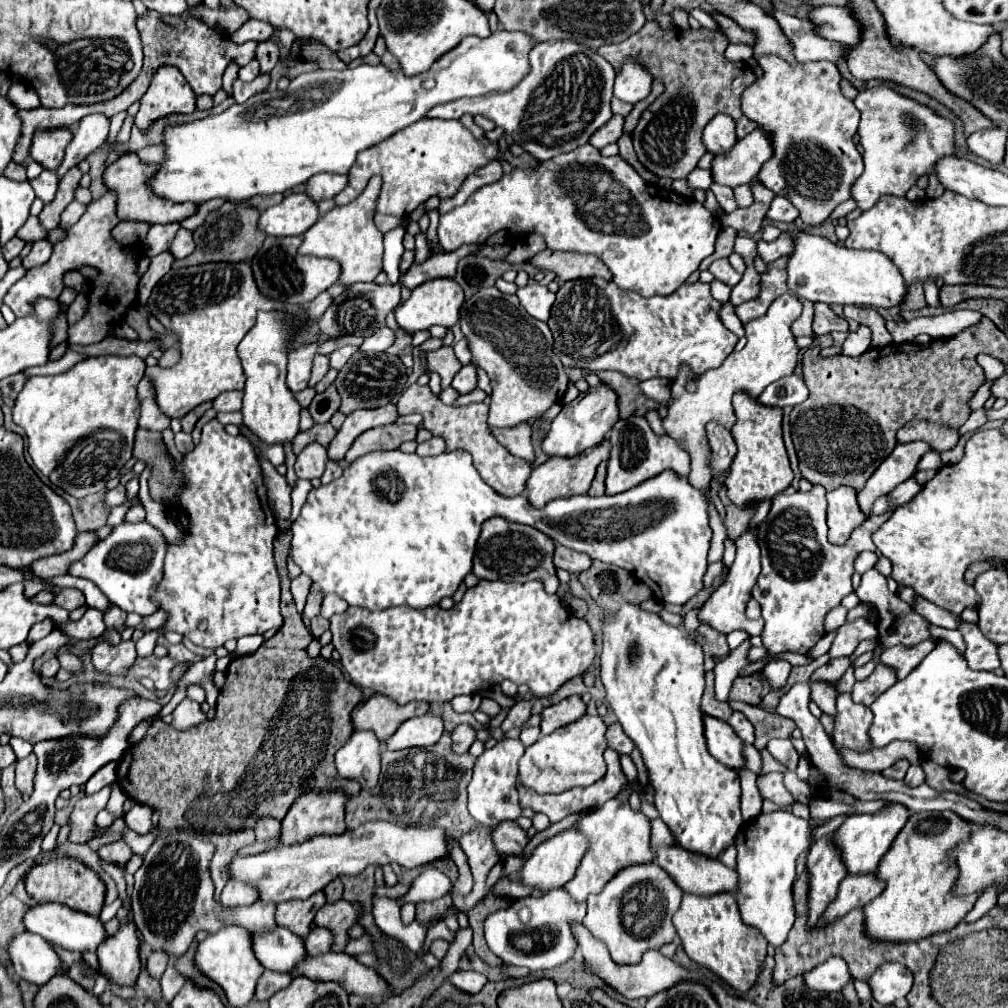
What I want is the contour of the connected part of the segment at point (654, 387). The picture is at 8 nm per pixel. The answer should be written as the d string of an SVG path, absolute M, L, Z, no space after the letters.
M650 378L650 380L642 381L640 388L642 388L642 392L650 400L654 400L654 402L660 404L658 412L664 418L666 416L666 402L670 398L670 380L666 380L666 378Z

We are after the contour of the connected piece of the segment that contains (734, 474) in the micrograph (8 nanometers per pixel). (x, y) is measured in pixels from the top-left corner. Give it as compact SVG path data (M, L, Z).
M746 392L734 394L734 410L736 424L732 426L732 434L738 444L738 452L730 464L730 472L724 482L728 488L728 498L736 506L774 498L784 488L788 488L794 478L782 440L782 410L776 406L764 406L758 402L758 398L746 396Z

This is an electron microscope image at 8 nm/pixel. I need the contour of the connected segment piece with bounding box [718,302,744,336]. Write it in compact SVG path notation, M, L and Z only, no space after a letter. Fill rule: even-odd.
M728 302L726 304L722 304L722 308L720 308L720 312L718 312L718 318L722 320L722 324L730 330L730 332L734 332L736 336L744 336L744 328L742 328L742 322L736 318L736 314L734 314L734 306L730 306Z

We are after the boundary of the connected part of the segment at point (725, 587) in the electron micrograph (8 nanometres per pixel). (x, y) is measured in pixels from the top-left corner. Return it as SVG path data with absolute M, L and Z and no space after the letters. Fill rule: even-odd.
M750 526L742 536L738 536L736 540L736 560L730 568L730 574L726 578L726 582L714 592L714 596L710 596L710 600L704 604L702 612L700 612L700 620L708 622L712 628L716 628L722 634L730 634L734 630L746 630L752 636L760 636L762 634L762 620L748 620L745 615L745 609L751 598L751 592L756 584L756 578L760 574L760 548L758 548L758 528Z

